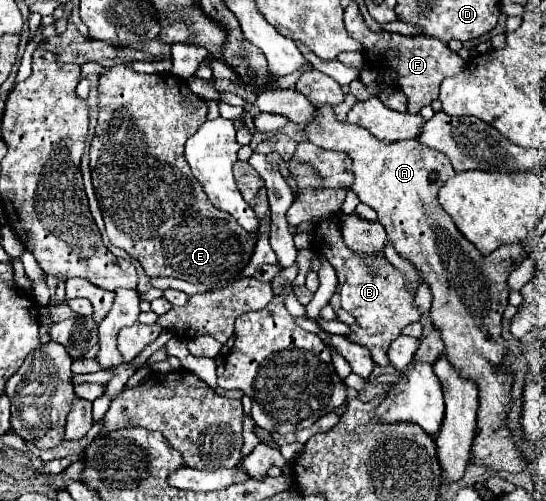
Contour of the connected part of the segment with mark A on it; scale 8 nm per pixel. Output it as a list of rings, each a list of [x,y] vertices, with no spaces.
[[[318,70],[306,72],[298,80],[296,90],[300,94],[304,94],[314,106],[322,106],[322,108],[316,108],[318,110],[316,120],[304,128],[308,138],[316,146],[324,146],[326,150],[346,152],[352,158],[352,162],[354,162],[354,166],[352,166],[352,170],[354,170],[352,192],[360,198],[362,204],[368,204],[370,208],[376,210],[378,222],[384,226],[384,230],[388,234],[388,242],[394,246],[398,256],[406,258],[414,268],[420,270],[424,282],[428,284],[428,288],[432,292],[430,318],[432,318],[436,330],[440,330],[440,338],[444,338],[446,358],[458,370],[460,378],[472,380],[478,386],[478,402],[480,402],[478,430],[480,432],[476,434],[474,444],[472,444],[474,464],[484,466],[484,468],[492,468],[492,470],[504,470],[504,472],[526,470],[530,460],[522,458],[522,452],[516,448],[516,442],[512,440],[512,434],[508,430],[508,410],[510,410],[510,392],[512,392],[514,376],[510,374],[510,368],[504,364],[508,346],[506,346],[506,340],[502,338],[502,314],[508,306],[508,294],[510,294],[508,276],[516,268],[516,262],[522,262],[526,258],[522,244],[506,244],[506,246],[494,250],[492,254],[482,256],[458,232],[452,218],[438,206],[438,190],[454,174],[450,160],[442,152],[436,152],[436,150],[420,144],[418,140],[402,140],[402,142],[394,142],[394,144],[378,142],[368,130],[362,130],[360,126],[354,126],[348,122],[338,122],[330,106],[344,102],[344,92],[336,80],[332,80],[330,76],[322,74]]]

